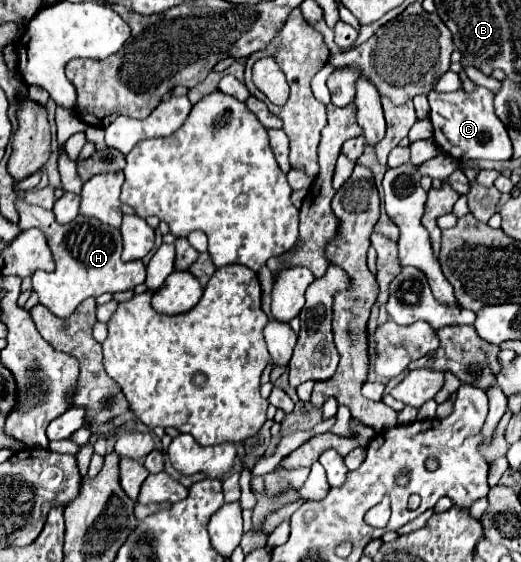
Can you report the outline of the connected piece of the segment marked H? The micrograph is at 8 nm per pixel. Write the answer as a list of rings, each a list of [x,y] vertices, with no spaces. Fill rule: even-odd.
[[[20,200],[16,202],[16,208],[20,212],[18,228],[22,231],[28,228],[40,228],[52,250],[56,270],[52,274],[34,272],[32,286],[34,286],[34,292],[40,296],[40,304],[50,308],[58,318],[68,318],[78,308],[78,304],[90,296],[98,298],[104,292],[116,294],[124,290],[134,290],[134,286],[144,282],[146,268],[142,260],[122,262],[120,258],[122,238],[116,228],[102,224],[96,218],[86,218],[86,216],[82,216],[82,220],[76,218],[68,224],[58,224],[52,212],[38,206],[22,204]]]

